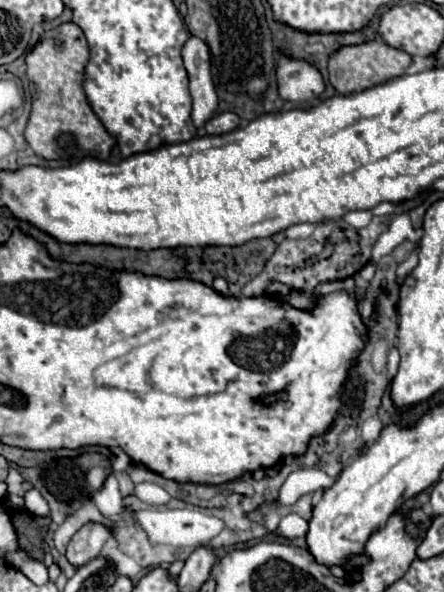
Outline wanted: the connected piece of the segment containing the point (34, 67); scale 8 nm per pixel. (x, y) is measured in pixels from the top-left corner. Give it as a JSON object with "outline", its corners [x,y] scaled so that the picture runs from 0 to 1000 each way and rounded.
{"outline":[[[140,39],[104,52],[86,76],[59,96],[68,147],[81,150],[54,231],[63,245],[77,252],[77,258],[99,269],[144,269],[149,275],[167,279],[194,265],[248,265],[257,231],[239,221],[239,215],[207,188],[185,147],[198,100],[198,73],[185,49],[171,39]]]}

